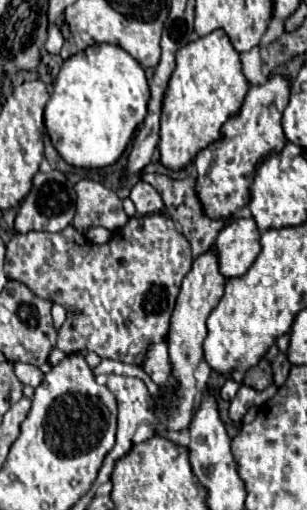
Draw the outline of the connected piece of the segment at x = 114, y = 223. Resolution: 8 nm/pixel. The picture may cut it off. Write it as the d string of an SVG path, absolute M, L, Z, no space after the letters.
M82 179L76 183L76 195L76 217L72 225L82 235L94 225L116 231L128 222L128 215L122 209L120 197L104 185L92 179Z

